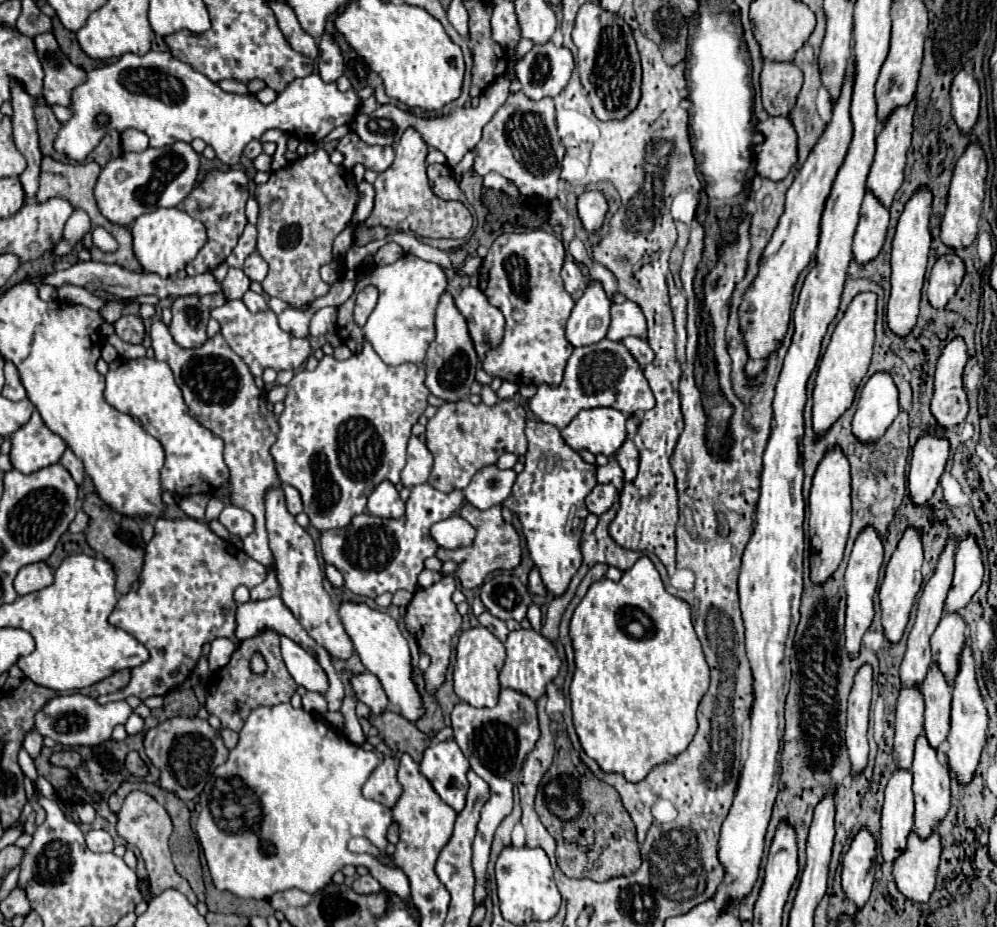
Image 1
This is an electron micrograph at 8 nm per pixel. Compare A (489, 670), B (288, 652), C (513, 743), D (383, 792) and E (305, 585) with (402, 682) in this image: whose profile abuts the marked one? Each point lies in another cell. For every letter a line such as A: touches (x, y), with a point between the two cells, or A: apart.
A: apart
B: apart
C: apart
D: apart
E: touches (344, 628)

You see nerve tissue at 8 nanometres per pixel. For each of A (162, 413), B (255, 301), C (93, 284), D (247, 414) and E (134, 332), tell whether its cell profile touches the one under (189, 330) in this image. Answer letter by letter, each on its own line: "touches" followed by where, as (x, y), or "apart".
A: apart
B: apart
C: touches (187, 294)
D: touches (180, 344)
E: apart

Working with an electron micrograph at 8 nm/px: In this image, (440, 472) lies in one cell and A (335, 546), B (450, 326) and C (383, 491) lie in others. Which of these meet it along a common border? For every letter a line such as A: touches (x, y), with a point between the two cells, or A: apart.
A: touches (442, 490)
B: touches (457, 401)
C: apart

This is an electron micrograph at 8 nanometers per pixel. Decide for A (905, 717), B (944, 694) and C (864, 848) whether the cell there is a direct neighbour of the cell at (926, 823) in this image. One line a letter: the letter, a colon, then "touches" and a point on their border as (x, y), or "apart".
A: touches (914, 749)
B: touches (929, 741)
C: apart

